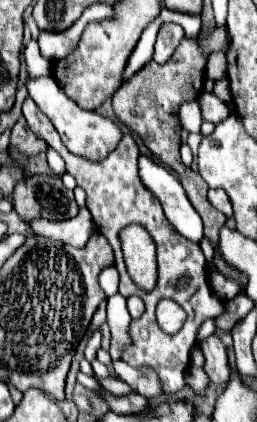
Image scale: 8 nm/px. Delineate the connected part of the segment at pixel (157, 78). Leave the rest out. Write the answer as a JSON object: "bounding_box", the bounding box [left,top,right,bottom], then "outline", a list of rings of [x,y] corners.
{"bounding_box":[113,26,231,250],"outline":[[[207,26],[201,32],[201,36],[193,38],[193,40],[185,36],[181,40],[177,52],[171,56],[171,60],[167,64],[159,66],[155,62],[149,62],[131,80],[121,84],[121,88],[113,94],[113,110],[115,110],[117,118],[123,124],[127,124],[129,130],[133,130],[135,134],[141,136],[145,146],[151,150],[151,154],[161,158],[169,168],[173,168],[177,172],[189,202],[193,204],[193,208],[199,212],[199,216],[203,220],[205,238],[213,244],[215,250],[219,250],[219,230],[223,228],[227,218],[209,204],[209,200],[207,200],[209,186],[205,184],[205,180],[201,180],[201,176],[197,176],[197,172],[189,170],[179,158],[181,126],[177,124],[177,108],[181,102],[197,98],[197,84],[203,84],[203,80],[205,80],[203,68],[205,68],[207,56],[211,52],[227,52],[229,40],[231,38],[229,38],[229,32],[225,26]]]}

